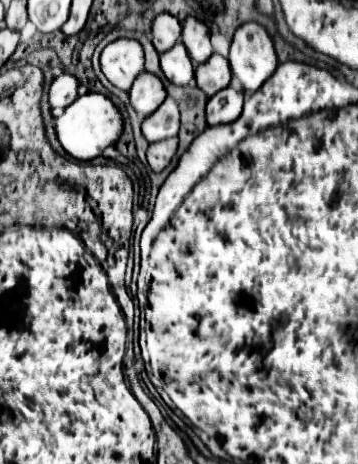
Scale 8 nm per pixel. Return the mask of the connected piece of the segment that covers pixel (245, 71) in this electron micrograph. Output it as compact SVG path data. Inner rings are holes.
M245 22L237 28L231 42L229 64L247 94L255 92L275 72L277 54L273 40L261 24Z

